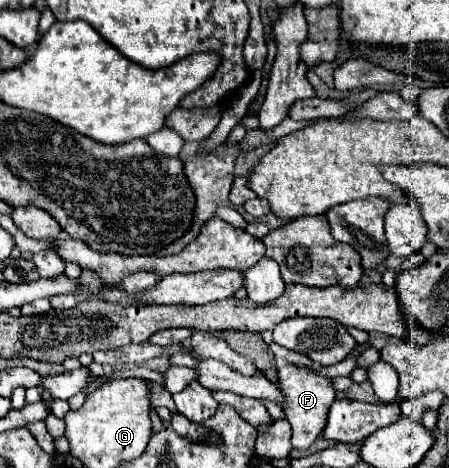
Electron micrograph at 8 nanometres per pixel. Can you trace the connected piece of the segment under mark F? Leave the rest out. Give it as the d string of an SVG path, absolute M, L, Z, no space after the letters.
M286 363L278 369L278 379L280 379L278 387L282 389L282 393L286 393L284 413L292 425L292 445L294 445L294 449L308 449L312 445L312 441L316 437L320 437L326 427L328 409L330 409L332 401L336 399L334 383L332 383L332 379L318 375L308 367L298 367L292 363Z

